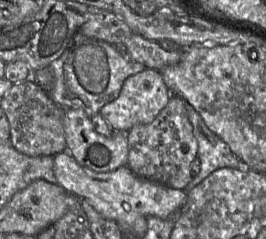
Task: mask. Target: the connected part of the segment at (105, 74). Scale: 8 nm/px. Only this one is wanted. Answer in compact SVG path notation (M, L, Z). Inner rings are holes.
M79 31L74 34L62 55L52 61L48 67L53 74L53 86L46 92L48 97L63 109L83 109L89 118L98 114L104 105L114 101L119 96L122 85L129 76L149 69L139 62L130 60L115 45L89 38Z

